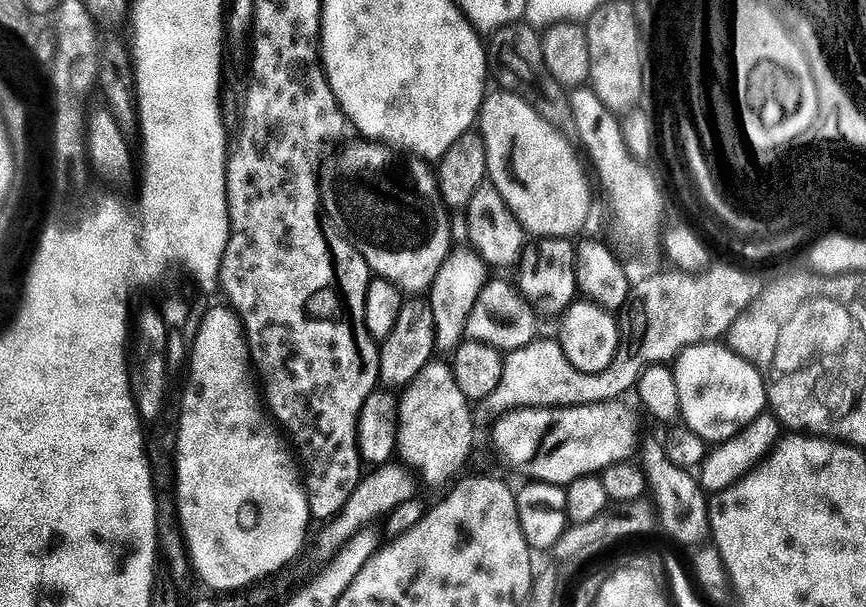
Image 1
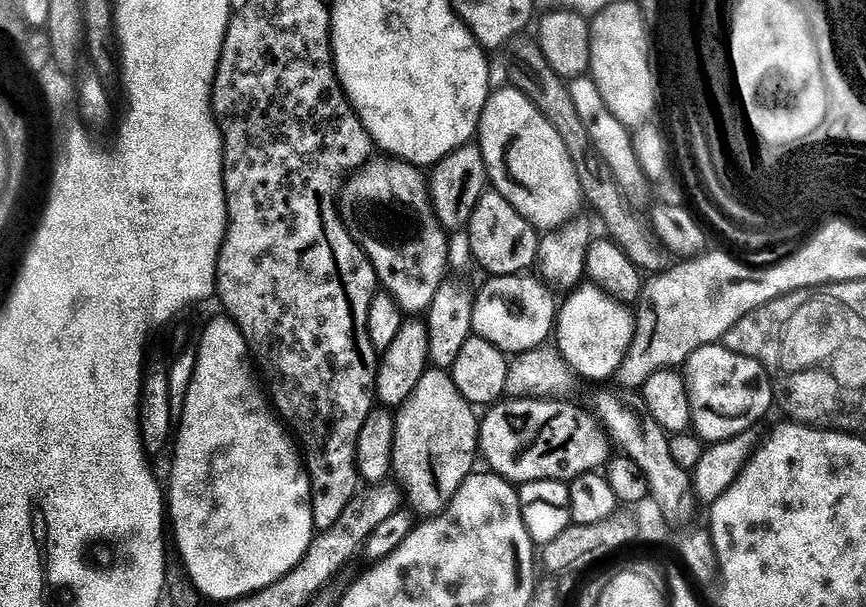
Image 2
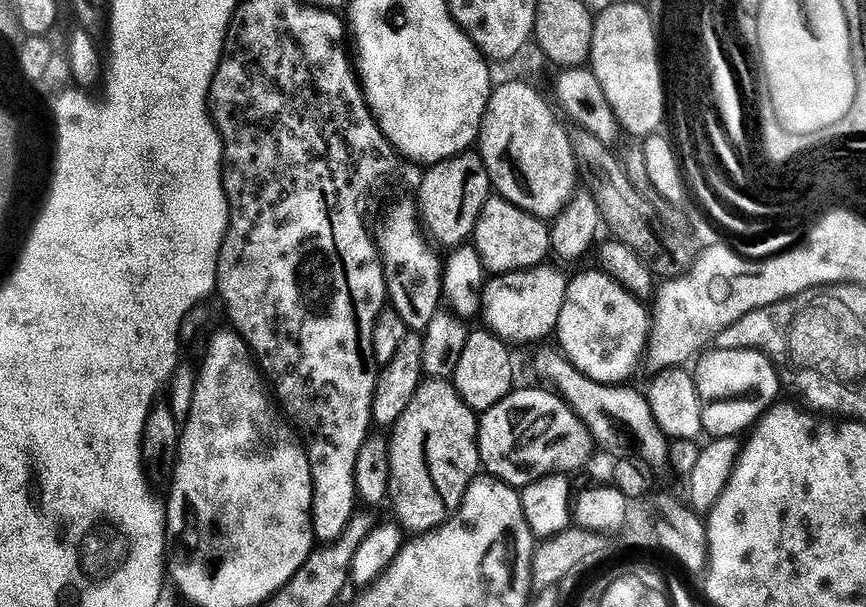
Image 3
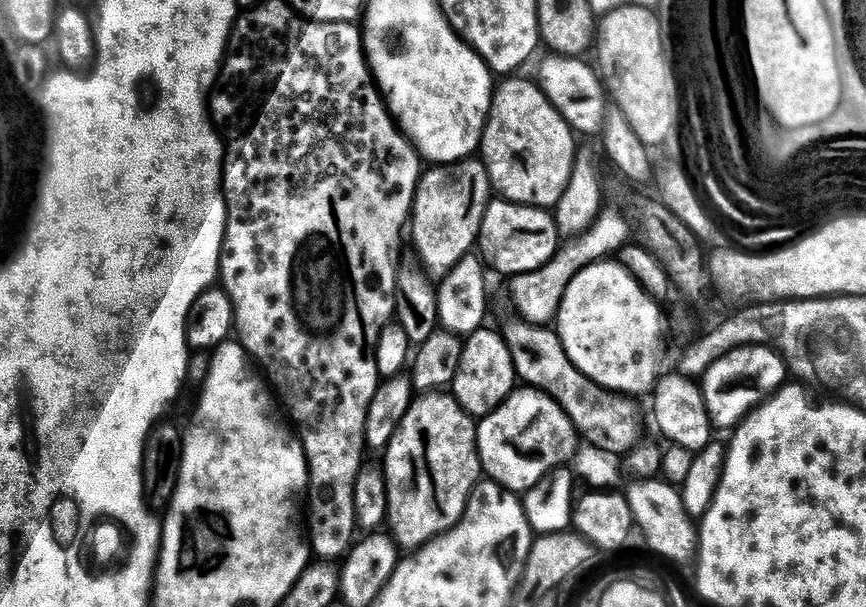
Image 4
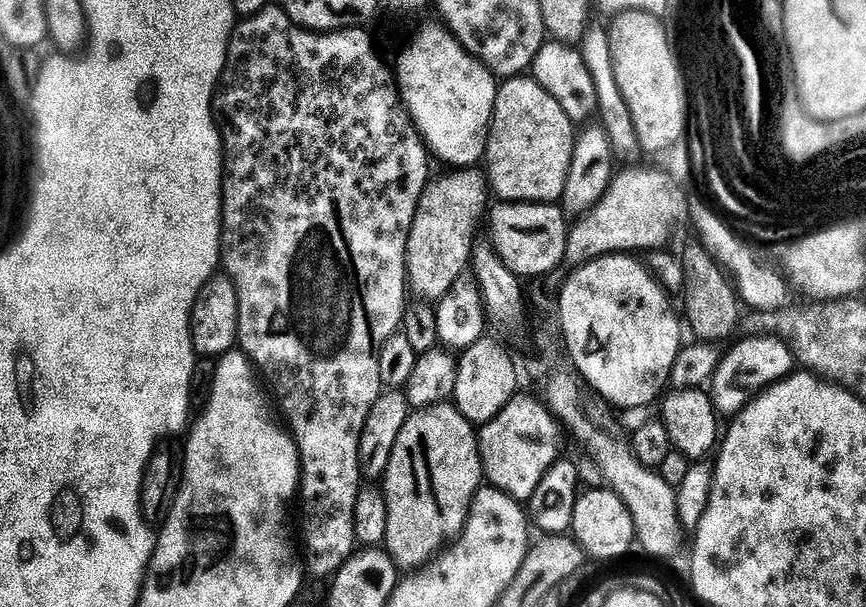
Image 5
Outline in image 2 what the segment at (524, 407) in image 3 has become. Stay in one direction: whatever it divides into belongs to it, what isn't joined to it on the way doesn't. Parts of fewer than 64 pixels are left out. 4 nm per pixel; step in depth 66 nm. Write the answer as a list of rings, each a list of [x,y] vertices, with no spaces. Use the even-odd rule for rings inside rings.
[[[507,399],[489,407],[480,420],[480,446],[484,460],[495,475],[503,476],[517,485],[524,484],[524,476],[532,476],[532,456],[528,456],[528,464],[524,464],[524,452],[540,452],[540,448],[532,448],[532,441],[537,440],[536,424],[544,424],[552,412],[544,408],[544,400]]]

